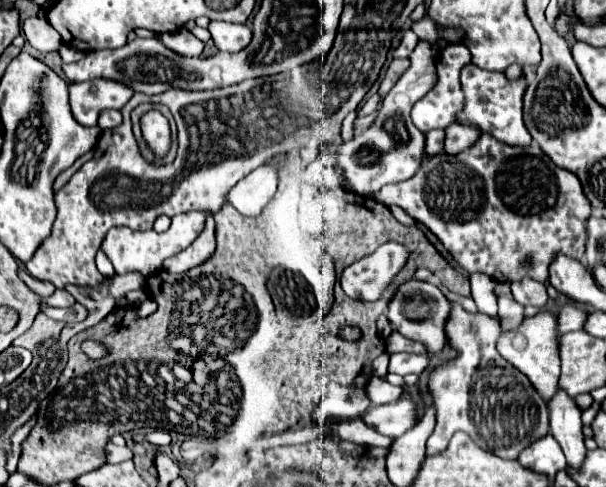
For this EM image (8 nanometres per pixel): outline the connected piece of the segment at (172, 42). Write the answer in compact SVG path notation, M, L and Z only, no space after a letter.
M184 29L180 33L166 33L166 35L162 35L162 43L168 49L172 49L174 53L184 55L184 57L200 57L202 49L204 49L204 43L198 41L188 29Z

